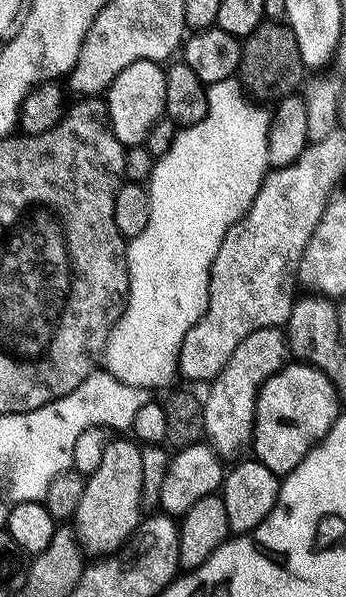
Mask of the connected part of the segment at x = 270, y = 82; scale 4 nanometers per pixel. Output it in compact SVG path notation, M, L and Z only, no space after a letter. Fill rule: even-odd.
M273 19L264 20L244 38L242 46L237 77L240 85L252 98L263 103L278 103L299 91L298 87L307 68L297 50L297 39L290 25Z

